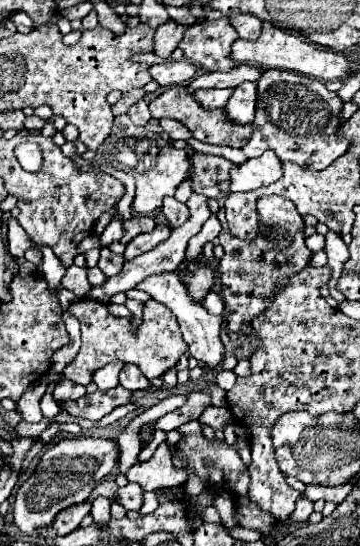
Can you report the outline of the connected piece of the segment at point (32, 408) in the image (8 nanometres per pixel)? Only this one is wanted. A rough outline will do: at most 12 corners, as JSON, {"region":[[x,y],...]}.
{"region":[[35,383],[21,396],[17,410],[29,423],[43,419],[40,400],[48,387]]}

